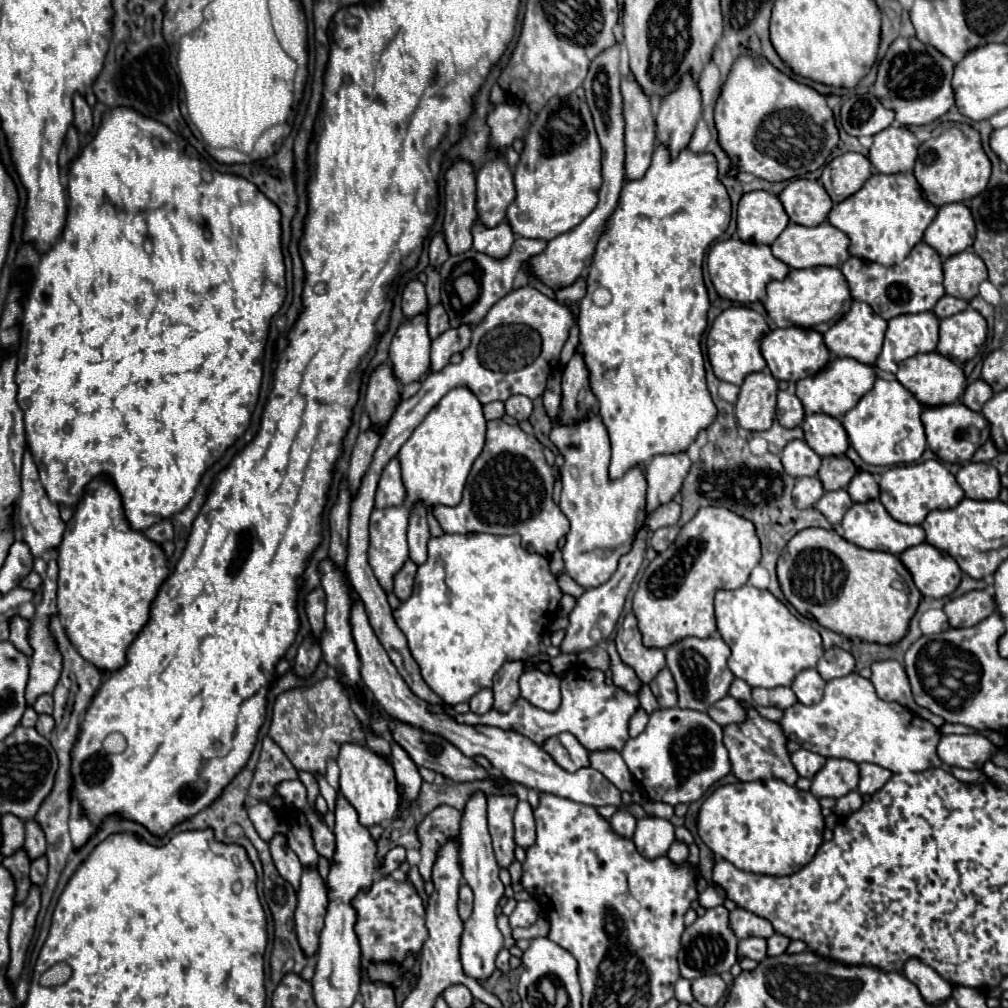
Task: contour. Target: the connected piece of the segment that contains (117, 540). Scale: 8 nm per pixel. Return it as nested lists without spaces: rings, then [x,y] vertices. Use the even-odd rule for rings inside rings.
[[[98,477],[88,483],[84,499],[76,505],[74,517],[66,525],[64,539],[58,547],[58,567],[58,615],[70,643],[100,671],[118,671],[126,663],[126,649],[150,619],[150,603],[168,577],[168,565],[158,543],[152,543],[140,531],[130,529],[120,495],[108,479]]]

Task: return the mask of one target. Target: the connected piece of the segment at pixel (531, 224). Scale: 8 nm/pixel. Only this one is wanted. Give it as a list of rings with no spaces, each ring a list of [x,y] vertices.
[[[576,93],[568,95],[566,99],[550,99],[536,115],[534,123],[528,127],[524,151],[514,171],[514,185],[516,185],[516,199],[508,207],[508,223],[514,233],[530,239],[554,239],[564,231],[570,231],[592,211],[598,203],[598,191],[602,183],[602,149],[596,137],[592,113],[588,103],[580,99]]]

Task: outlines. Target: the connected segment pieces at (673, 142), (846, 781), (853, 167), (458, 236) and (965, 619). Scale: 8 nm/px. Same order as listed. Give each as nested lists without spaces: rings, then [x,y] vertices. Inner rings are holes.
[[[686,73],[680,81],[680,89],[662,99],[656,113],[656,143],[670,151],[670,157],[688,147],[696,123],[702,115],[700,91],[692,77]]]
[[[828,759],[824,767],[814,775],[810,793],[816,795],[816,799],[832,797],[838,799],[846,795],[848,791],[858,787],[858,765],[848,759]]]
[[[844,153],[832,159],[822,171],[822,185],[834,203],[854,195],[872,175],[870,161],[860,153]]]
[[[454,163],[446,171],[446,213],[444,239],[450,255],[460,255],[472,249],[472,225],[476,213],[476,177],[468,163]]]
[[[970,591],[944,605],[950,627],[972,627],[994,611],[994,599],[986,591]]]

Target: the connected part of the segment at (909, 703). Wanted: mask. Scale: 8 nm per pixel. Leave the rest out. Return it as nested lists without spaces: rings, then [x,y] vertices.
[[[892,659],[890,661],[876,661],[876,663],[872,663],[870,669],[872,669],[870,681],[872,681],[872,685],[874,685],[880,699],[896,701],[896,703],[908,707],[910,711],[918,713],[920,717],[932,721],[936,727],[944,725],[944,719],[932,715],[930,711],[926,711],[926,709],[922,709],[914,703],[906,671],[898,661],[892,661]]]

